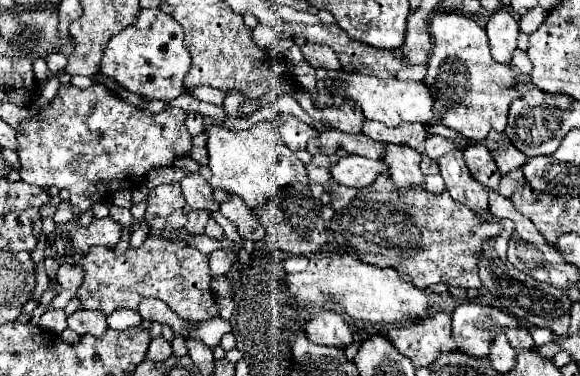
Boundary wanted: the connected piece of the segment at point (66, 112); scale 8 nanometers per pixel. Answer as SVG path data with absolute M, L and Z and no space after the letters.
M94 82L90 88L74 88L72 84L62 84L58 88L58 96L52 100L48 108L38 112L34 118L22 120L16 130L18 138L18 158L20 158L20 178L24 182L34 182L42 188L62 188L70 192L72 214L78 218L82 212L90 210L96 202L110 198L114 192L132 190L134 184L140 186L146 180L146 174L152 168L170 166L178 156L186 156L190 152L192 136L184 126L186 112L180 108L168 108L160 114L150 114L146 110L138 110L136 106L124 102L116 94L112 94L106 86Z

